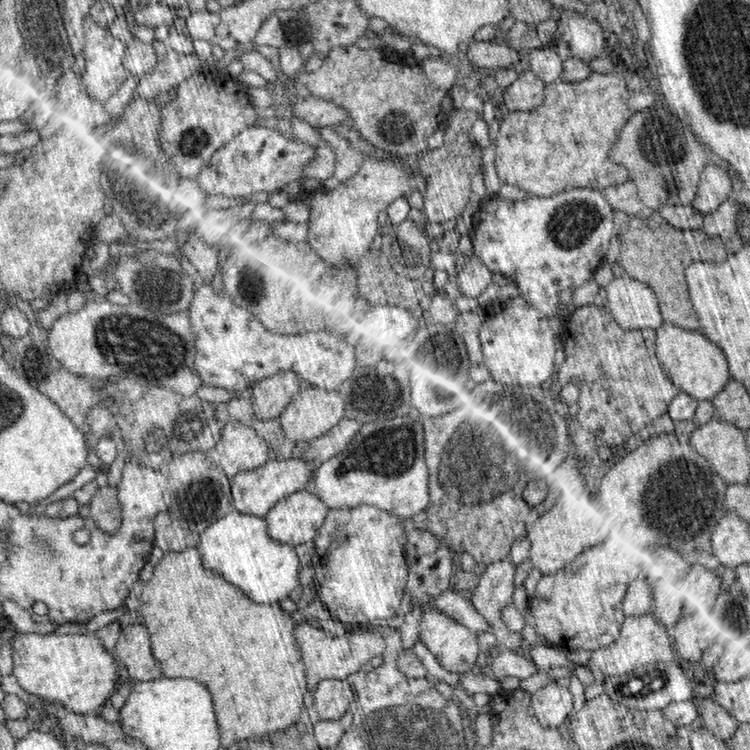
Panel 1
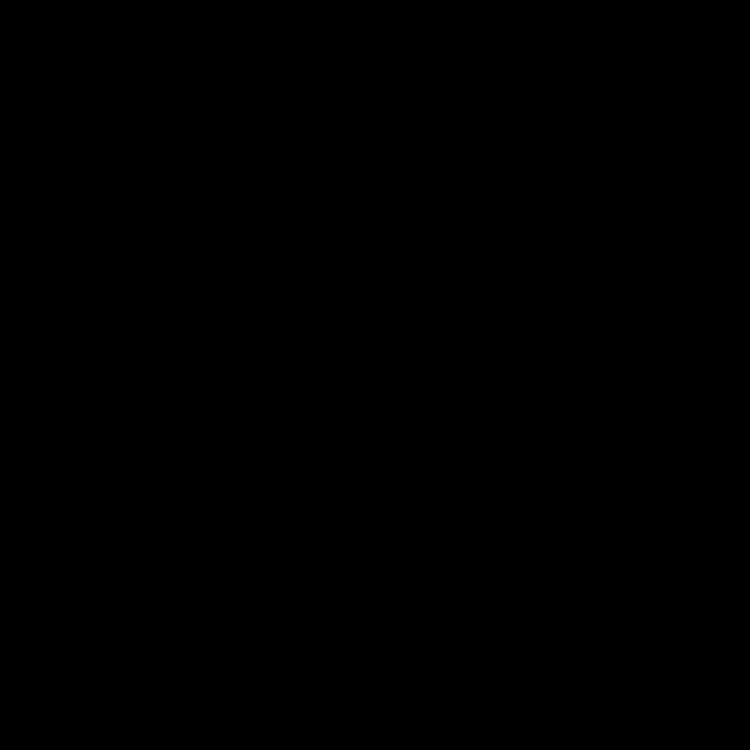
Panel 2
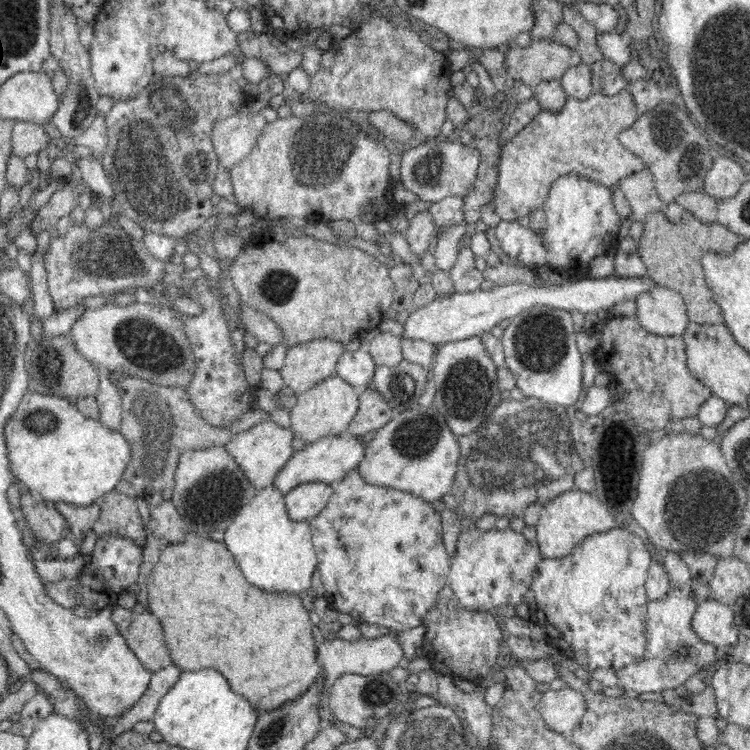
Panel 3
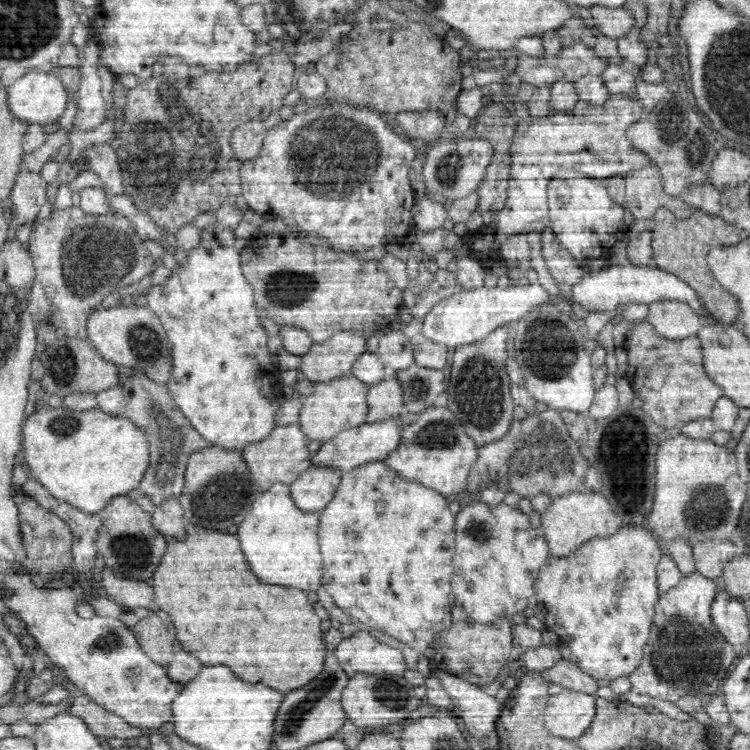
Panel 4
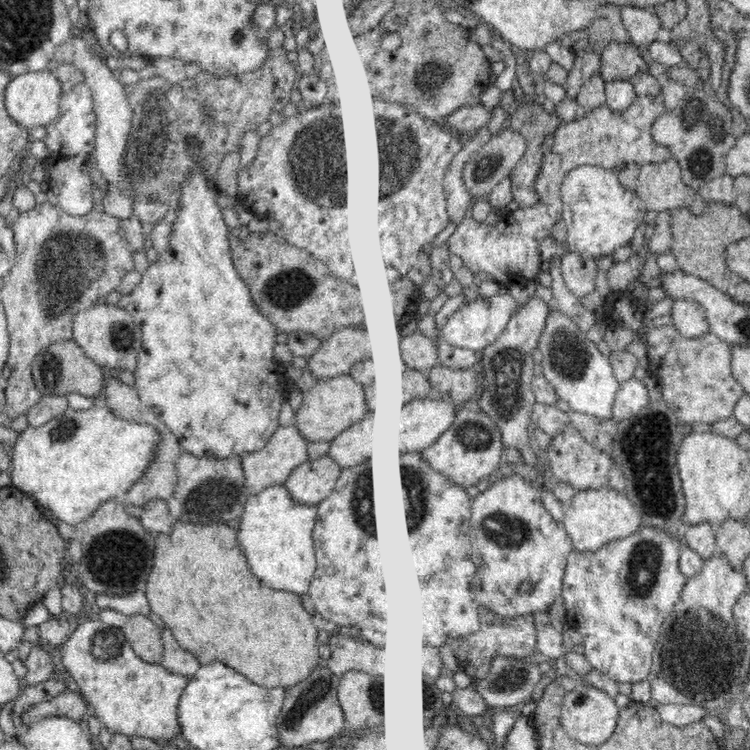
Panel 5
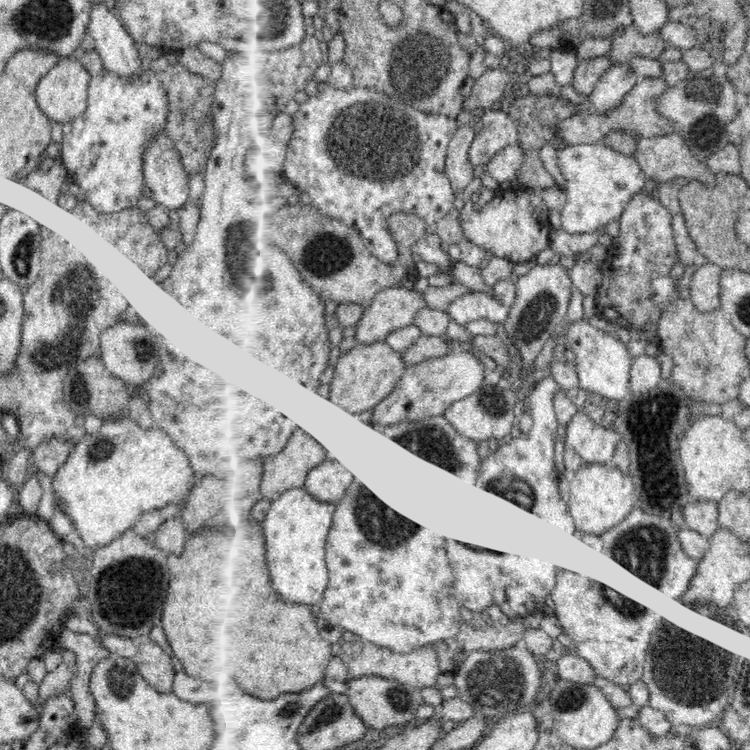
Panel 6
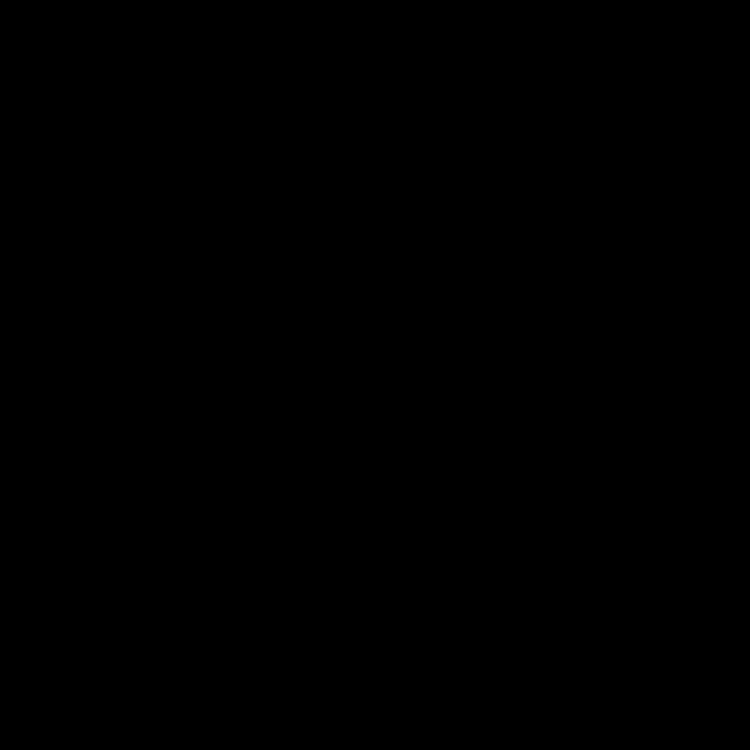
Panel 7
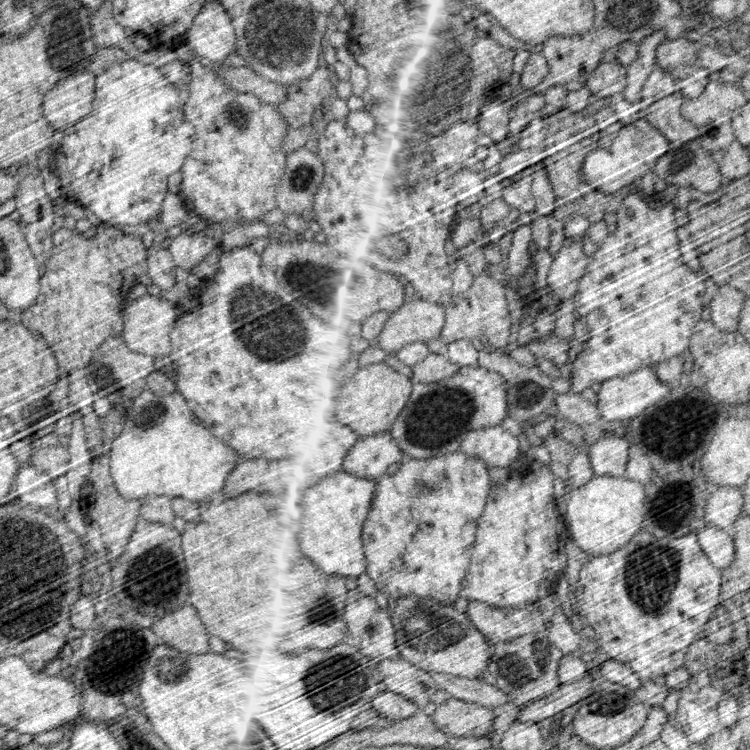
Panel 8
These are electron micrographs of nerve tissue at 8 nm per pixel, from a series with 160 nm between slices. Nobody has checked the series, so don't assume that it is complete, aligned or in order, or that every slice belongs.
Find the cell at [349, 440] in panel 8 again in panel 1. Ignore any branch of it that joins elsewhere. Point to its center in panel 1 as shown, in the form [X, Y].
[241, 449]

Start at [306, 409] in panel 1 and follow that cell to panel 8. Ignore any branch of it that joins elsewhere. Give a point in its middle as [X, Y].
[367, 416]

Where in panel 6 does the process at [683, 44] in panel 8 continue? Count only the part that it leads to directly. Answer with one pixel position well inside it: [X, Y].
[629, 42]

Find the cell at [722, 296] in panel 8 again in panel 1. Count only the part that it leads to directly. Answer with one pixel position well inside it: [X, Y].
[634, 304]

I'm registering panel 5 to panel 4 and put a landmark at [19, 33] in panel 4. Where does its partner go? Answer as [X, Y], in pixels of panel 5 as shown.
[5, 35]

